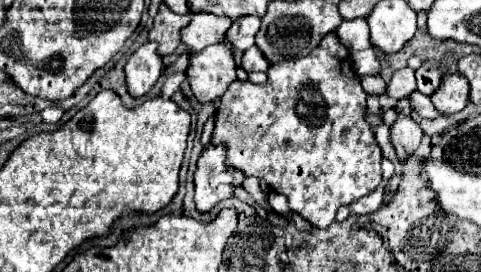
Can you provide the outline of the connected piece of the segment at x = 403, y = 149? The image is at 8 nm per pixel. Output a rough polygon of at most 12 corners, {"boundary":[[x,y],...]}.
{"boundary":[[406,114],[390,126],[390,142],[402,160],[416,152],[422,128]]}

